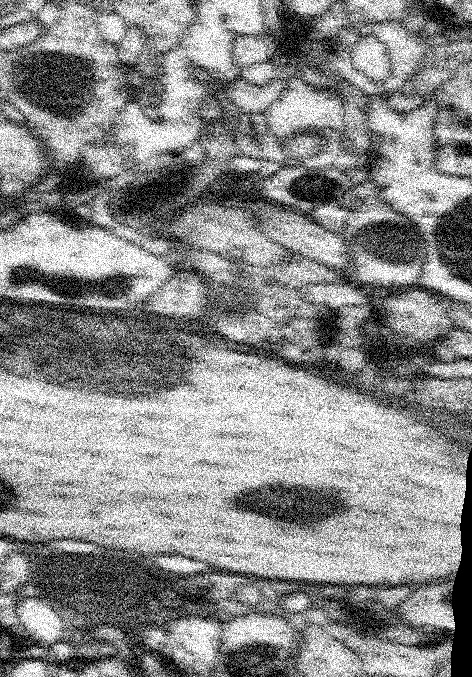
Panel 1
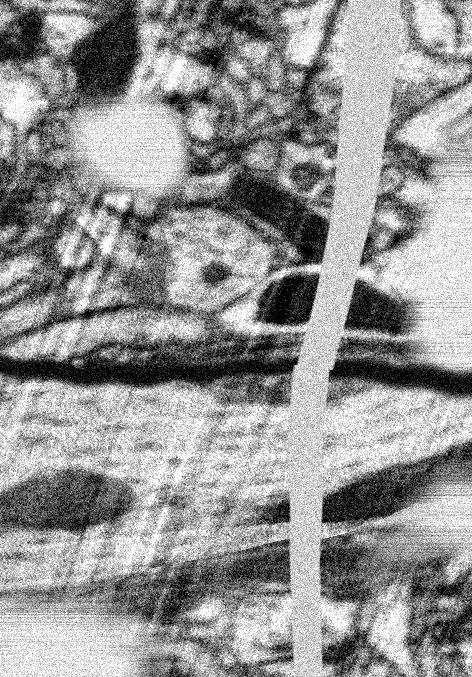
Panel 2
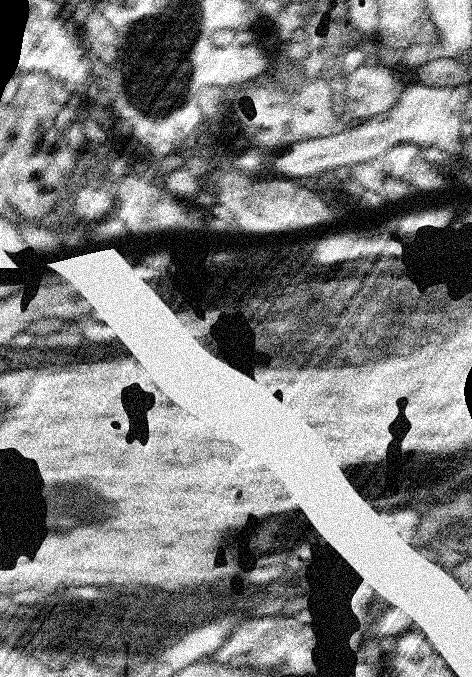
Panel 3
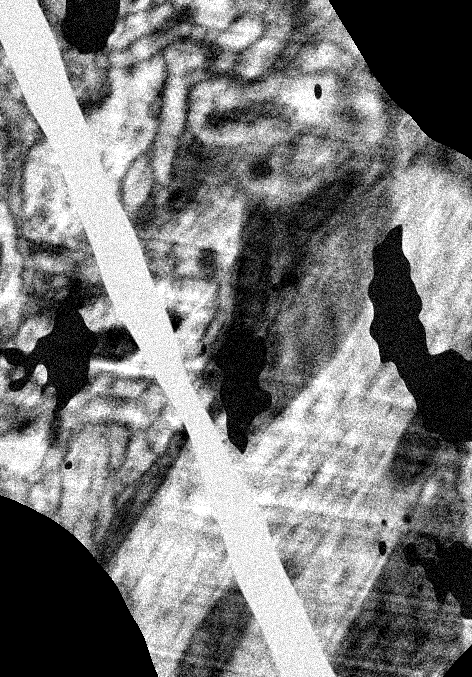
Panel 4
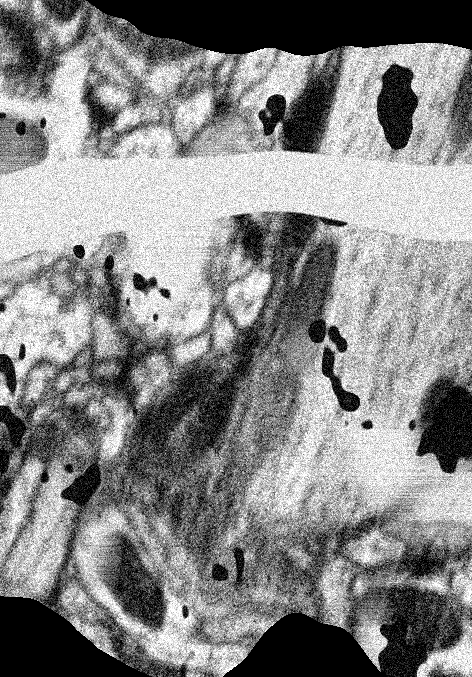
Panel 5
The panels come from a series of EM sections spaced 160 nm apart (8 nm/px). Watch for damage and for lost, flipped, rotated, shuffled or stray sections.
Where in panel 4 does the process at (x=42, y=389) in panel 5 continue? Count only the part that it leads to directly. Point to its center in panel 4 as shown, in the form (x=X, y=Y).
(x=139, y=185)

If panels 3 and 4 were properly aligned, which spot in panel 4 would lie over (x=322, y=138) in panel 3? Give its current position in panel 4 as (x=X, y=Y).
(x=142, y=151)

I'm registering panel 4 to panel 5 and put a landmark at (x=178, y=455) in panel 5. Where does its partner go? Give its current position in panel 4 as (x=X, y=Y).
(x=294, y=223)

